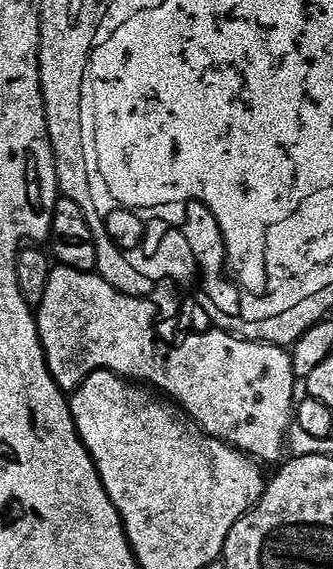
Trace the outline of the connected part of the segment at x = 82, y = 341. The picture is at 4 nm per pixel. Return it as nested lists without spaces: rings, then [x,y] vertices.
[[[61,265],[55,266],[50,272],[50,276],[48,277],[48,289],[44,289],[44,297],[41,303],[37,304],[36,307],[36,318],[38,321],[38,336],[42,342],[42,352],[46,354],[46,364],[50,370],[51,377],[53,377],[56,381],[56,385],[63,393],[73,393],[92,373],[96,373],[97,371],[111,371],[120,376],[121,379],[128,379],[139,385],[149,385],[155,392],[169,397],[177,406],[181,407],[202,430],[206,431],[212,437],[224,441],[230,447],[236,448],[236,450],[242,452],[242,454],[250,456],[251,459],[261,461],[263,464],[274,462],[274,464],[277,464],[279,460],[283,458],[284,450],[287,448],[287,430],[292,424],[292,416],[296,411],[296,394],[294,395],[296,376],[294,374],[294,366],[290,360],[291,352],[287,350],[287,348],[278,347],[274,343],[244,339],[221,329],[209,329],[210,331],[204,332],[203,335],[196,336],[194,344],[192,344],[191,347],[166,348],[165,345],[161,343],[163,340],[150,329],[150,313],[146,303],[126,299],[120,289],[108,285],[108,281],[104,281],[102,276],[97,273],[77,271],[71,267],[63,267]]]

